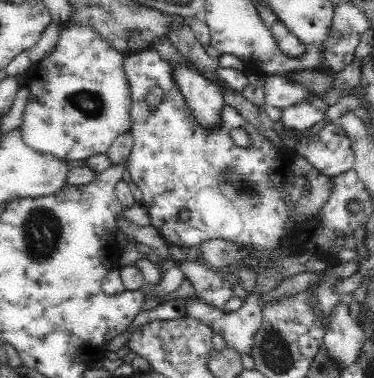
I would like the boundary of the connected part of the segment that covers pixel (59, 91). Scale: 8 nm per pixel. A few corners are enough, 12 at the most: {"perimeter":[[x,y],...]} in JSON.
{"perimeter":[[63,27],[23,77],[27,146],[87,160],[130,130],[124,58]]}

